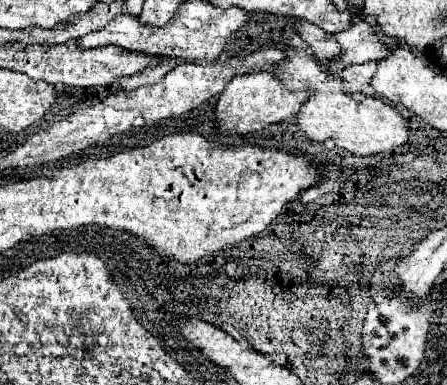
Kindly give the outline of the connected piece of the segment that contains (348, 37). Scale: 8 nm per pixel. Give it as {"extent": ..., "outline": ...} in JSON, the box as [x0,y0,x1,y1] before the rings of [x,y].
{"extent":[324,17,392,75],"outline":[[[354,17],[354,25],[346,31],[336,33],[334,39],[340,43],[340,53],[332,59],[332,63],[324,65],[332,75],[340,75],[340,71],[352,63],[380,61],[392,53],[386,43],[380,43],[376,27],[368,25],[360,17]]]}

